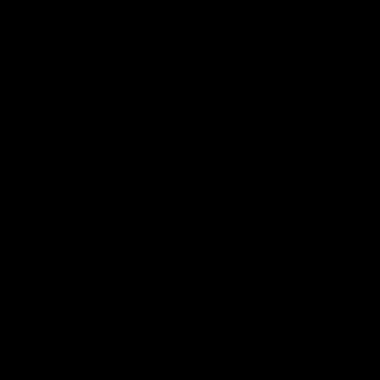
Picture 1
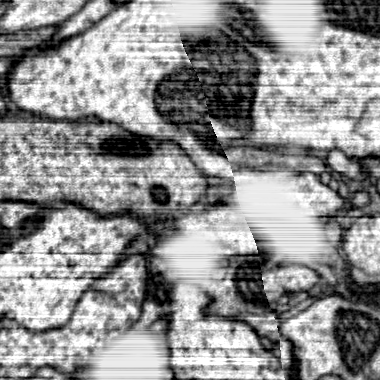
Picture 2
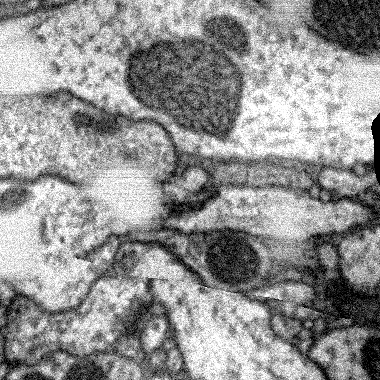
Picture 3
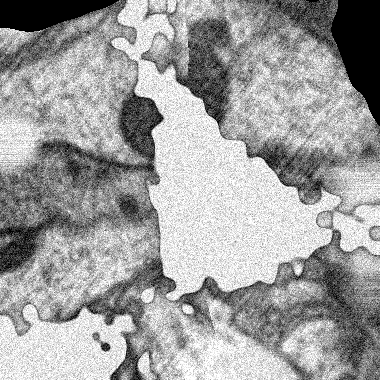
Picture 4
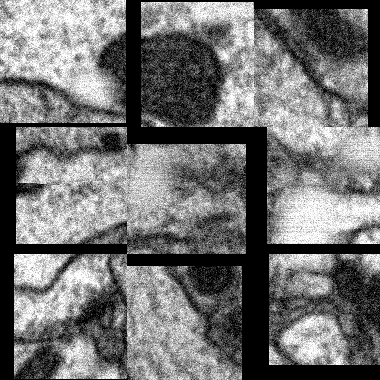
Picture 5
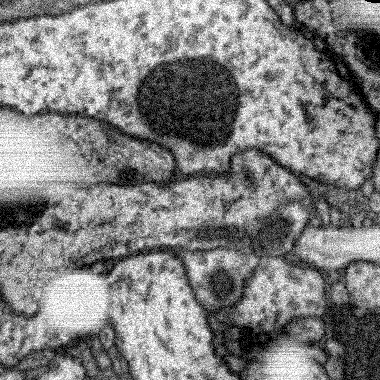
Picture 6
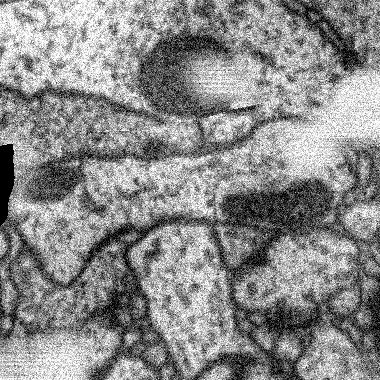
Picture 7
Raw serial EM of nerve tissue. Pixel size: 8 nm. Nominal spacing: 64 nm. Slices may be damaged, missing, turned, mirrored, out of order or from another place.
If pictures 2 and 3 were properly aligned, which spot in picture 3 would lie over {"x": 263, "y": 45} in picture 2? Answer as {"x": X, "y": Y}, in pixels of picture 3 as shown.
{"x": 250, "y": 62}

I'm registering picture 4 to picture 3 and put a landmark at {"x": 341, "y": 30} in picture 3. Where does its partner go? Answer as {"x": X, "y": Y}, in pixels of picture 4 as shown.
{"x": 325, "y": 25}

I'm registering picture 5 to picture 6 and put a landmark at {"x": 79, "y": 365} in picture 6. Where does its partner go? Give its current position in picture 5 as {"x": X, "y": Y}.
{"x": 91, "y": 337}

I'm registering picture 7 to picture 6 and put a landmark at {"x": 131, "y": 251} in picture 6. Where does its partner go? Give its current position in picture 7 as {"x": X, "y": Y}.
{"x": 161, "y": 225}

